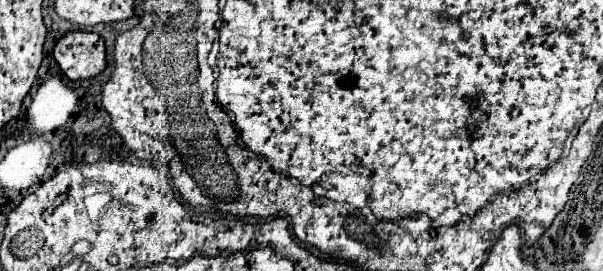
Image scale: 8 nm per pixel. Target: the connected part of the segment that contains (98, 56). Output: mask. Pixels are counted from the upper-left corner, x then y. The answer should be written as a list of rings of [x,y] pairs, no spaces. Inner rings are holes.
[[[67,32],[57,40],[53,58],[69,80],[93,78],[107,64],[103,38],[91,32]]]

